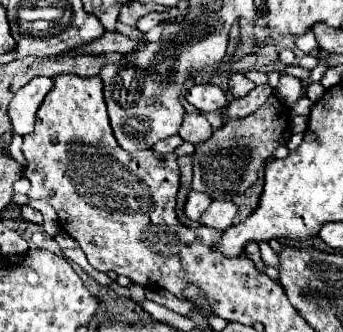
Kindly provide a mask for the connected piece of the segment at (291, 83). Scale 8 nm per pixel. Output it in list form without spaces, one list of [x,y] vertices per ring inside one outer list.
[[[282,75],[280,77],[280,83],[276,87],[276,95],[280,97],[280,101],[284,101],[286,105],[294,105],[300,97],[304,97],[304,85],[300,79],[296,77],[288,77],[288,75]]]

